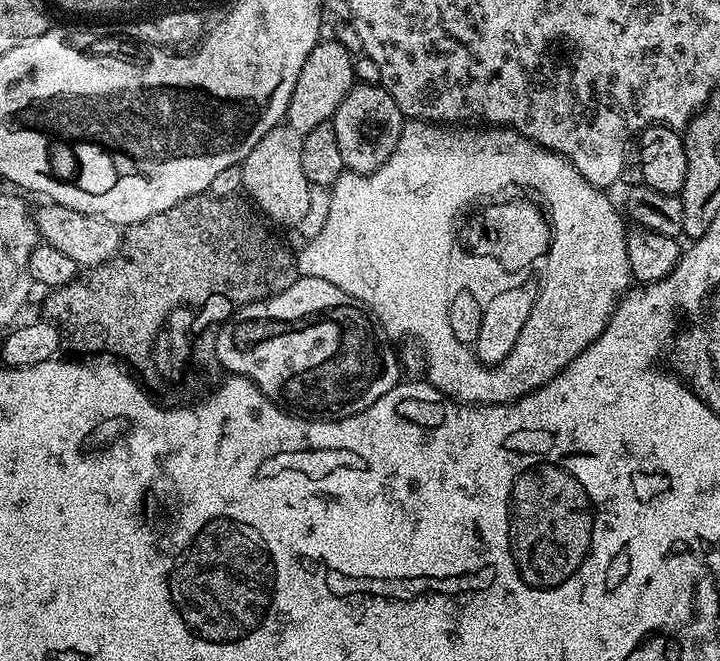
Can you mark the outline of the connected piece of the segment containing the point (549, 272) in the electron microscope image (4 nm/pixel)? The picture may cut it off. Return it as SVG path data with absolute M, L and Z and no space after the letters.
M408 120L403 125L401 136L397 140L397 146L393 150L392 156L384 165L368 175L344 171L330 189L332 194L330 214L326 217L326 226L322 226L322 234L318 234L318 238L307 241L303 245L304 249L298 252L296 256L296 266L300 276L313 276L314 278L322 278L326 282L334 282L334 286L338 286L338 290L346 290L346 294L361 300L380 324L380 327L384 329L385 336L389 338L408 336L404 338L411 338L419 344L424 353L426 379L444 396L449 396L451 400L459 400L462 404L509 404L511 400L528 396L542 385L549 384L566 365L574 362L574 358L578 358L578 354L582 354L582 350L586 350L586 346L590 346L595 342L598 334L602 334L606 322L610 322L610 318L616 313L616 306L620 302L620 297L629 291L630 285L633 283L630 258L628 257L628 232L626 227L624 228L626 220L618 211L618 208L618 213L616 213L616 208L612 205L611 198L608 197L609 193L605 189L595 188L594 185L590 185L588 188L537 188L537 191L540 191L545 209L550 213L550 239L547 253L542 260L542 265L544 264L544 281L538 284L538 295L532 307L532 313L530 318L526 318L526 326L522 326L522 334L518 334L518 342L514 342L514 348L510 350L510 354L506 354L506 358L502 358L502 362L497 364L483 364L476 356L475 351L469 345L467 348L456 337L456 332L452 329L453 321L445 315L443 283L445 281L445 261L448 261L449 241L452 241L453 221L457 221L457 217L463 215L461 208L467 206L468 201L475 200L477 196L484 196L485 193L495 193L498 189L458 188L456 142L452 144L448 140L448 136L453 136L453 134L462 134L462 126L441 126L439 124L430 124L427 120Z

